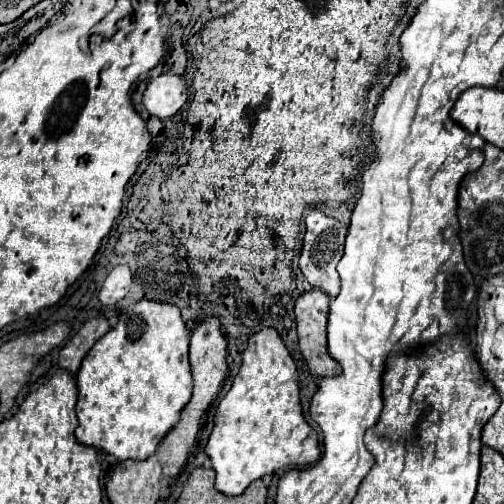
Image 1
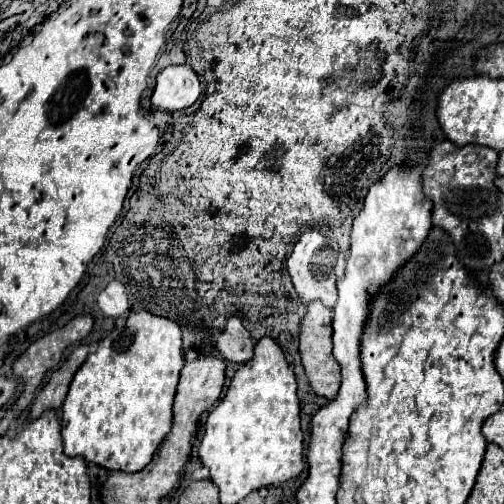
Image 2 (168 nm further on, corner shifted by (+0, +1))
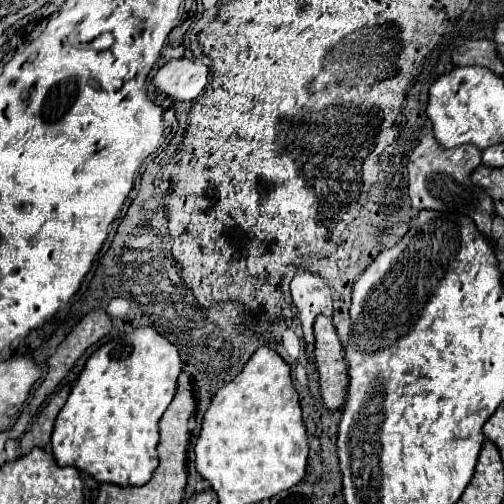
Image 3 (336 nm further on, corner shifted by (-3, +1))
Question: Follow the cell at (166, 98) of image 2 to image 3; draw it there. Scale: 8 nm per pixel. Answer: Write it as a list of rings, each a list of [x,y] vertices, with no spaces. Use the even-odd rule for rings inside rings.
[[[170,59],[154,75],[154,83],[160,91],[178,101],[196,99],[208,83],[208,67],[200,61]]]

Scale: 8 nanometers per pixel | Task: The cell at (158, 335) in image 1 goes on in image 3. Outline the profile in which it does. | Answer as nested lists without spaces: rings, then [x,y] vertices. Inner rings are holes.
[[[138,327],[118,341],[110,341],[96,349],[86,361],[82,373],[70,389],[66,405],[60,409],[50,449],[60,467],[76,467],[100,483],[120,487],[146,485],[158,467],[158,421],[176,395],[176,379],[182,371],[178,349],[164,341],[152,327]]]

